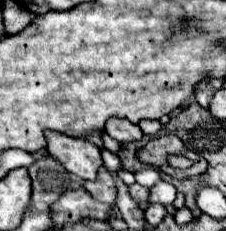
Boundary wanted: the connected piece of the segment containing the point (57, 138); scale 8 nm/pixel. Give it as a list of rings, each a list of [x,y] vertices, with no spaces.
[[[46,133],[46,139],[50,155],[58,157],[72,175],[78,175],[84,181],[96,177],[102,165],[100,147],[88,139],[66,137],[64,133]]]

